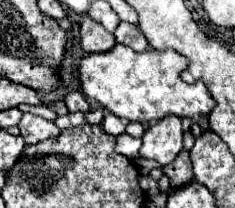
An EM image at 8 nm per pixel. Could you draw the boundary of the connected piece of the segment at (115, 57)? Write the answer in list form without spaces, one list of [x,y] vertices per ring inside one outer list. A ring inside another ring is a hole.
[[[116,45],[108,53],[86,55],[80,63],[80,79],[84,95],[110,111],[112,115],[128,121],[138,121],[142,125],[160,121],[168,115],[176,117],[194,117],[208,115],[214,109],[212,95],[204,83],[196,81],[192,85],[180,79],[180,73],[188,67],[188,59],[176,53],[174,49],[166,51],[134,51],[126,45]]]

